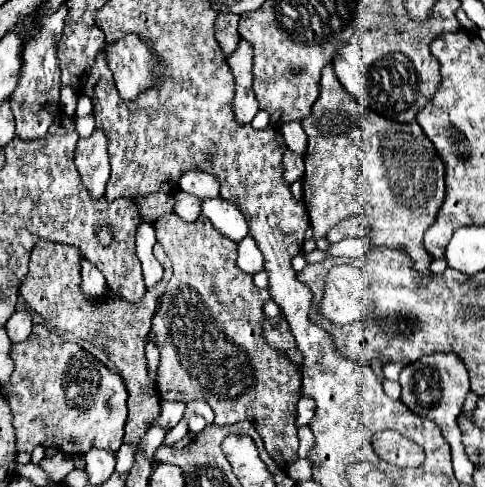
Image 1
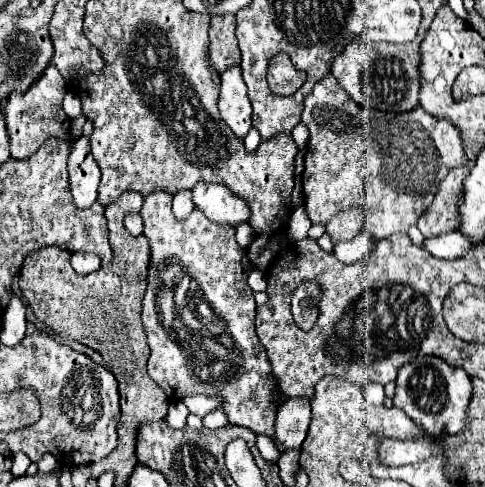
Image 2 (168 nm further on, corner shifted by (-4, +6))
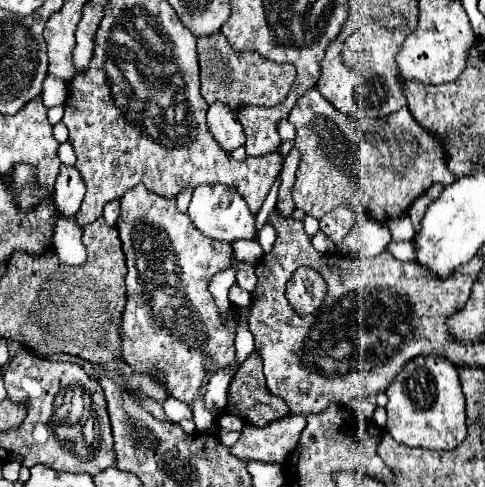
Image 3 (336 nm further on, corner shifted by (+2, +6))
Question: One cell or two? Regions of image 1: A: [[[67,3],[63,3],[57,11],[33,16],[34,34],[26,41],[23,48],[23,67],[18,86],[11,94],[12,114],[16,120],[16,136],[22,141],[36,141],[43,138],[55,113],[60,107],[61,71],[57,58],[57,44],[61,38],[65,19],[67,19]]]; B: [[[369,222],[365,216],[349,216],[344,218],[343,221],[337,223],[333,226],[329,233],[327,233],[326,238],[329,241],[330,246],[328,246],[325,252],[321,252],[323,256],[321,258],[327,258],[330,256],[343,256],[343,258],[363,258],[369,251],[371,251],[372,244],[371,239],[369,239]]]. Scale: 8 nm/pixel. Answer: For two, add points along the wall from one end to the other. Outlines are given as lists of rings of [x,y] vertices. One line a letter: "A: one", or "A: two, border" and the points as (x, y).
A: one
B: two, border (367, 236), (348, 236), (341, 241), (330, 244)

